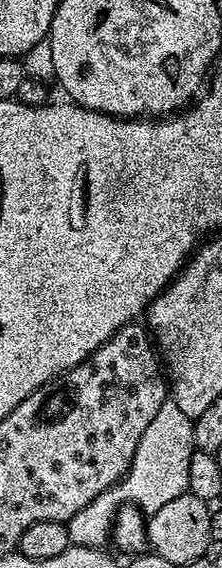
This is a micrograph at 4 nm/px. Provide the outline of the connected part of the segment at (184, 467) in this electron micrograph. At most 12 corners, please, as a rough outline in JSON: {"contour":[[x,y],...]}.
{"contour":[[171,400],[128,473],[76,514],[79,545],[103,547],[118,508],[150,516],[189,493],[192,424]]}

